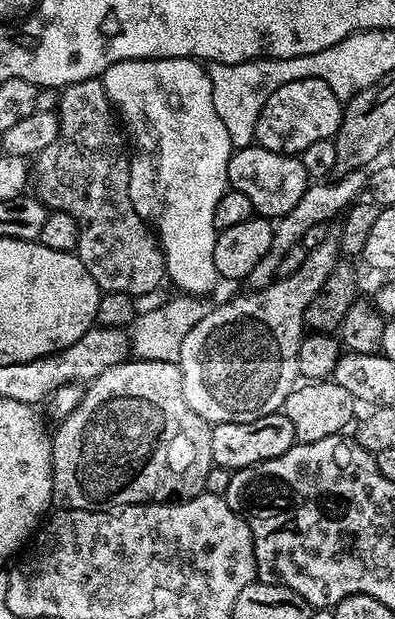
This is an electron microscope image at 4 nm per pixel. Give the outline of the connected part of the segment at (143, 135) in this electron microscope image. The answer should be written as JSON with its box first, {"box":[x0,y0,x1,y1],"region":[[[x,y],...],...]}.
{"box":[101,57,233,295],"region":[[[160,57],[141,61],[122,61],[121,63],[113,63],[113,67],[109,67],[103,73],[101,80],[108,99],[112,106],[117,107],[118,116],[121,118],[122,124],[129,130],[129,137],[133,142],[131,174],[129,175],[129,199],[133,203],[137,215],[141,215],[148,225],[157,230],[159,246],[163,249],[163,262],[167,264],[166,280],[168,282],[172,281],[179,288],[176,290],[183,295],[214,294],[215,284],[220,284],[221,278],[217,271],[217,263],[213,263],[213,247],[217,236],[217,230],[213,227],[213,210],[217,207],[217,199],[221,199],[221,195],[227,192],[229,188],[227,168],[233,150],[229,139],[229,131],[225,131],[225,123],[221,123],[221,115],[217,115],[217,107],[213,107],[213,83],[209,79],[206,68],[190,57]]]}

